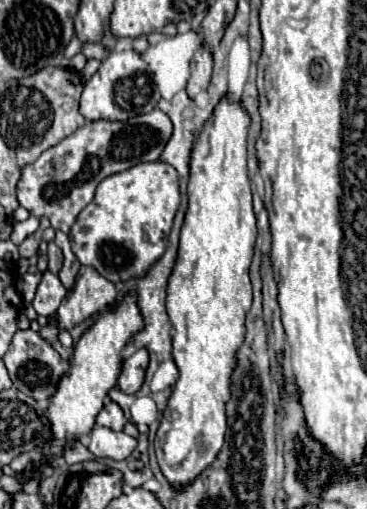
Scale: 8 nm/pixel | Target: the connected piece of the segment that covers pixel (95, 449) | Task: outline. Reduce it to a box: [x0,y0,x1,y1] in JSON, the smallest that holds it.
[89,425,137,461]

